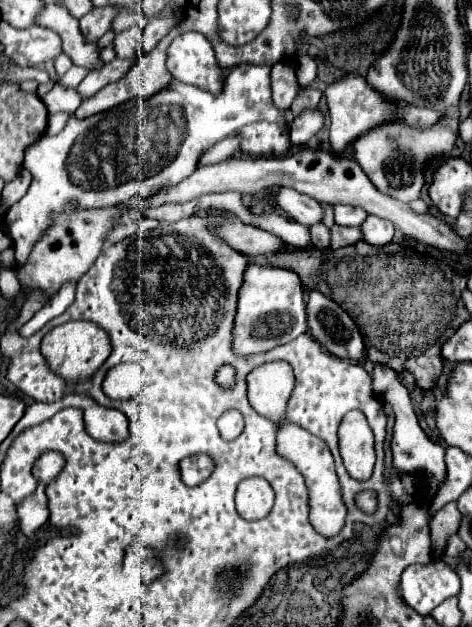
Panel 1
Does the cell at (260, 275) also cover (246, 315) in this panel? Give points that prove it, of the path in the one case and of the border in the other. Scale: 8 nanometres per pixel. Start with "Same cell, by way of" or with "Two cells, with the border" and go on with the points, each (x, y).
Same cell, by way of (254, 295)

